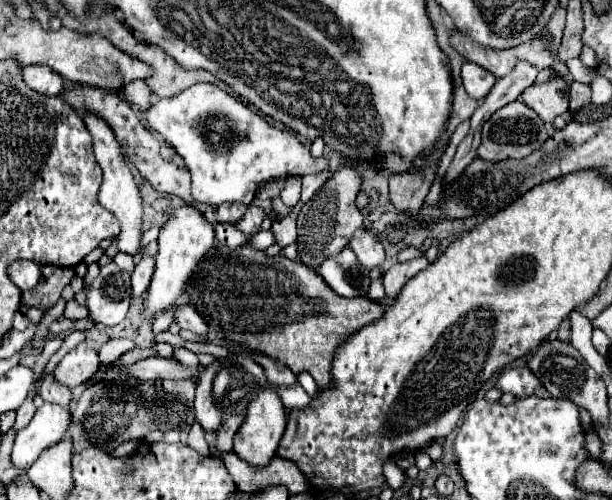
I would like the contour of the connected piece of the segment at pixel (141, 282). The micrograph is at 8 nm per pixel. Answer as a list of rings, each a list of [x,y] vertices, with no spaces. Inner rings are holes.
[[[142,257],[142,261],[132,271],[132,295],[134,297],[140,297],[146,291],[146,287],[150,285],[152,273],[154,273],[154,259]]]

